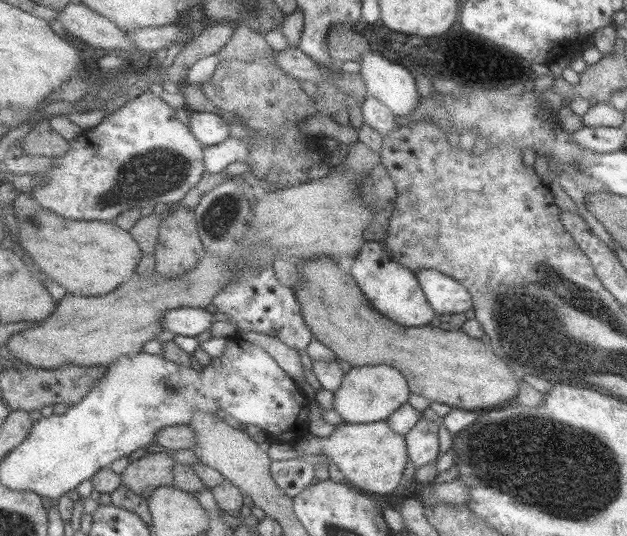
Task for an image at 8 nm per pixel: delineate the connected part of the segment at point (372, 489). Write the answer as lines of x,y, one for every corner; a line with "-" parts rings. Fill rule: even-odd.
386,420
370,424
339,423
327,437
317,437
307,432
293,441
292,448
298,455
328,455
347,483
372,495
391,493
410,470
404,436
395,433

